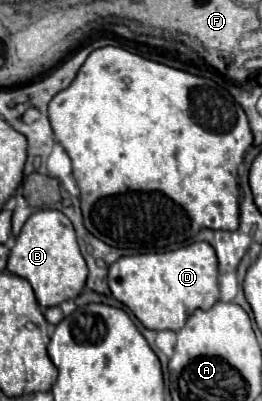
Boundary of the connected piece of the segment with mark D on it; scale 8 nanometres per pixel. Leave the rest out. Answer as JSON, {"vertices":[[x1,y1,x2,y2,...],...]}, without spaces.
{"vertices":[[192,243,176,251,122,257,110,265,108,287,146,329,180,331,186,317,196,309,210,309,220,299,216,253,208,243]]}

